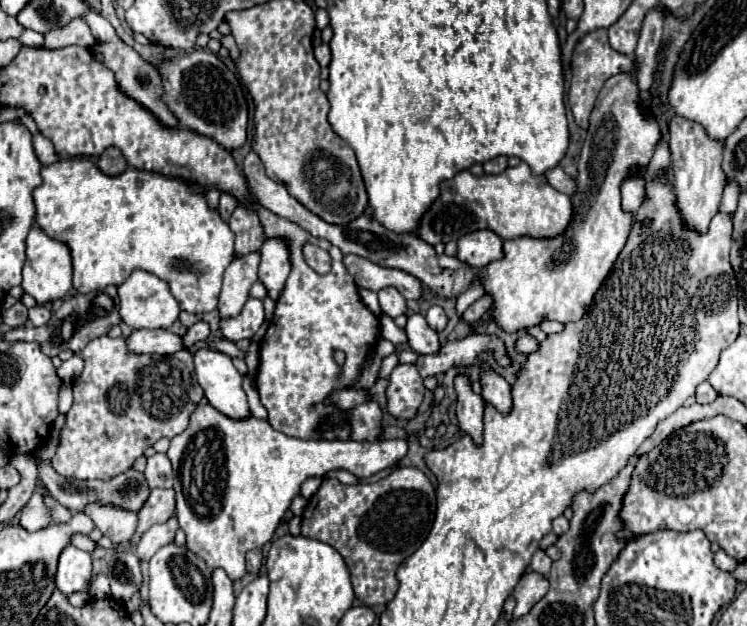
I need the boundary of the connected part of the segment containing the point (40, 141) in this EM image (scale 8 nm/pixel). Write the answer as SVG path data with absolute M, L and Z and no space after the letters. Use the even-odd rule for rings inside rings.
M38 133L33 135L33 146L35 146L35 152L37 152L37 158L41 160L41 164L53 164L59 160L57 152L54 150L52 142Z

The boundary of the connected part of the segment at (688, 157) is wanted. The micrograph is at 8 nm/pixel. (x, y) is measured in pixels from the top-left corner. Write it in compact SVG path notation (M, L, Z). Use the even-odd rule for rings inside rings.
M671 116L669 122L669 150L671 150L671 170L675 178L675 194L677 194L677 206L681 210L681 216L685 222L699 230L705 232L711 218L719 210L719 202L723 196L723 188L727 182L727 176L721 168L723 152L725 152L725 142L721 140L709 140L705 136L705 128L693 120L685 120L683 116Z

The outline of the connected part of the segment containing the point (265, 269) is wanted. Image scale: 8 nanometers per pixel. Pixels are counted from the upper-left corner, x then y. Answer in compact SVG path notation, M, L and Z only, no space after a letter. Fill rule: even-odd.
M283 236L267 238L261 246L261 264L259 264L259 280L267 286L269 296L273 300L279 298L285 280L291 272L291 252L289 242Z

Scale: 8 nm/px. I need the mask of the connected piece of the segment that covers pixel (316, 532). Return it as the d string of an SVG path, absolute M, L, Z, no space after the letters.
M399 468L375 484L347 486L341 484L337 478L323 480L321 488L313 494L303 512L301 534L333 546L345 558L351 572L355 596L363 604L367 606L389 604L389 600L393 600L399 588L395 572L399 564L425 542L425 536L433 526L433 516L435 516L435 488L429 482L429 478L417 468Z

